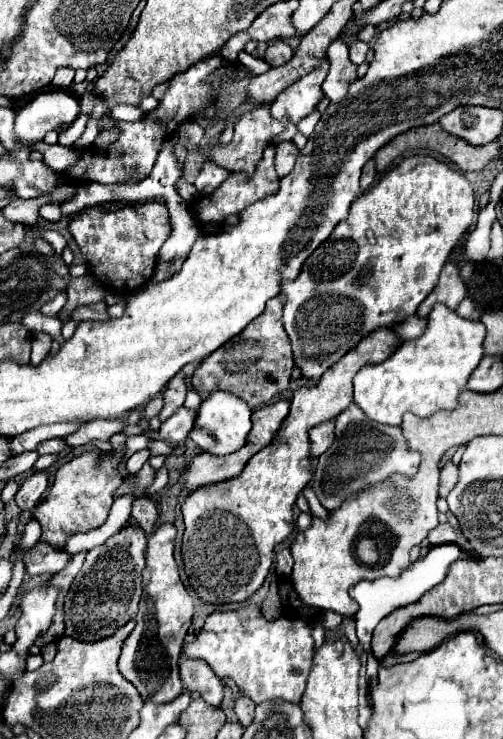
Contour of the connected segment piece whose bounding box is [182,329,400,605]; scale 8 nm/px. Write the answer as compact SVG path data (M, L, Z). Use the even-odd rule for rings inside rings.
M378 329L366 339L362 339L352 351L348 351L338 363L334 363L316 385L304 385L294 391L290 413L280 425L280 433L272 439L270 445L260 449L244 467L244 471L234 477L214 485L206 485L190 493L182 503L182 517L184 517L184 537L182 537L182 561L184 571L192 589L196 591L198 599L212 605L226 605L226 603L240 603L254 595L274 561L274 547L282 543L294 529L294 501L298 493L308 485L312 479L310 473L310 451L308 451L308 431L324 421L334 419L340 411L344 411L352 403L352 379L354 375L368 363L382 363L386 357L392 355L394 347L398 345L400 337L390 333L388 329Z

